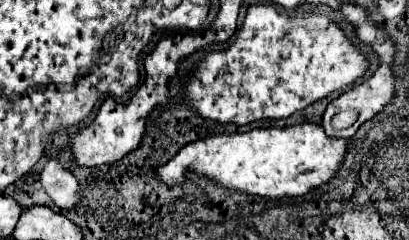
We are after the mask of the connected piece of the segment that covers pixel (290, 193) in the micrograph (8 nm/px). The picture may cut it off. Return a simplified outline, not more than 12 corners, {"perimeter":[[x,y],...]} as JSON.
{"perimeter":[[308,121],[188,143],[156,175],[302,197],[338,175],[350,139]]}

